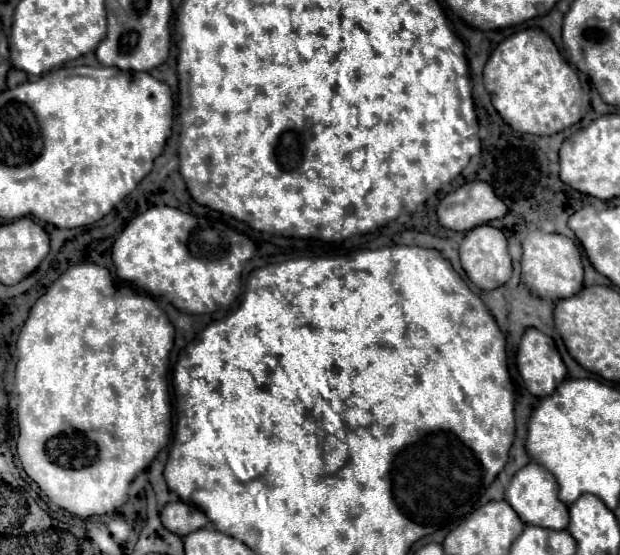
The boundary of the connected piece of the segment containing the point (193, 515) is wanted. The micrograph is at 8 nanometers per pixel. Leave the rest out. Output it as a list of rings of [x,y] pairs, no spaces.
[[[175,501],[175,503],[167,503],[161,509],[161,523],[167,531],[185,537],[195,529],[203,529],[207,525],[207,517],[197,507],[187,505],[183,501]]]

